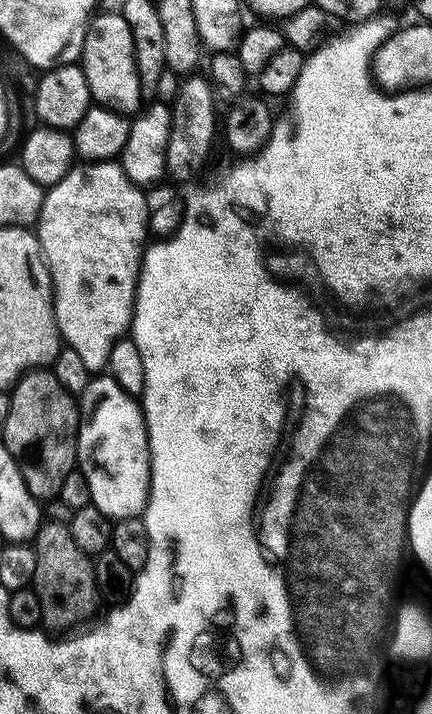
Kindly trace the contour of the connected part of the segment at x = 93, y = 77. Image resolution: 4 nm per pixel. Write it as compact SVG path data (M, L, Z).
M119 11L102 12L93 15L88 25L84 52L79 58L79 63L84 69L93 101L99 107L108 108L110 111L120 113L121 116L132 118L140 112L136 106L136 100L140 100L141 92L134 34L131 32L130 23L126 22L126 18Z

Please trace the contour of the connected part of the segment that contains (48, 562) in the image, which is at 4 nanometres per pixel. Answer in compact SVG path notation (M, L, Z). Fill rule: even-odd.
M41 523L36 532L34 547L38 567L34 570L32 584L38 594L38 602L42 602L43 627L53 628L56 631L53 633L56 634L64 634L87 625L93 619L91 616L95 614L96 607L102 603L99 586L96 584L96 565L93 557L86 555L78 546L78 542L74 542L74 534L70 534L66 524Z

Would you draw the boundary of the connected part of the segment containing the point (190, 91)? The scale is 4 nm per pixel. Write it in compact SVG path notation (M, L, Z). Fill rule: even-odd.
M199 74L187 77L180 86L179 94L172 105L172 118L170 141L167 143L167 177L176 182L188 182L194 179L204 168L212 150L215 136L218 136L218 116L216 120L216 108L214 98L216 94L213 85L207 77L200 77Z

